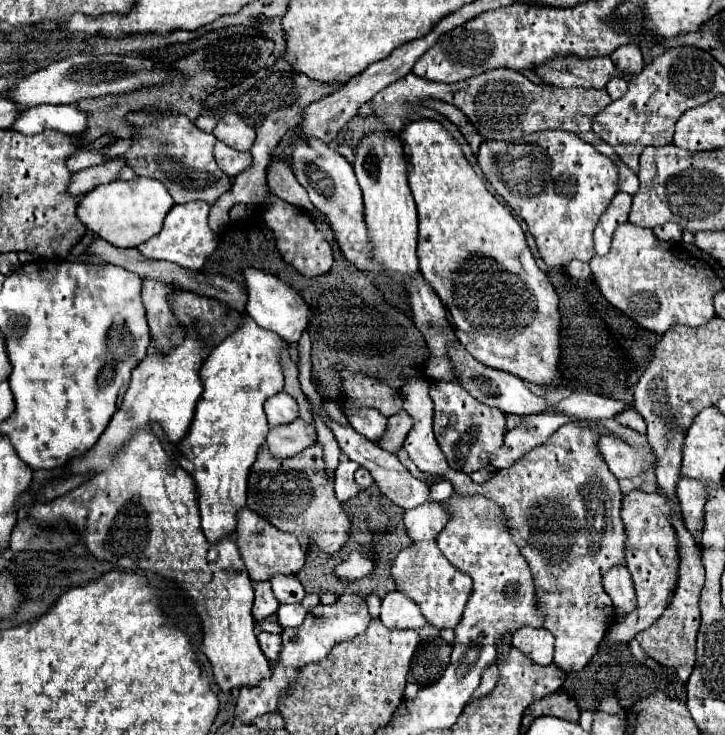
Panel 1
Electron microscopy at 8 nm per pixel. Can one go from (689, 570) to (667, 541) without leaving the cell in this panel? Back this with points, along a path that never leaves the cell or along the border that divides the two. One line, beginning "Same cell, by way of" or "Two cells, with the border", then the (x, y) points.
Two cells, with the border (661, 617), (664, 614), (665, 608), (673, 599), (679, 579), (680, 556), (678, 534), (671, 520), (674, 517), (679, 517), (684, 521)

